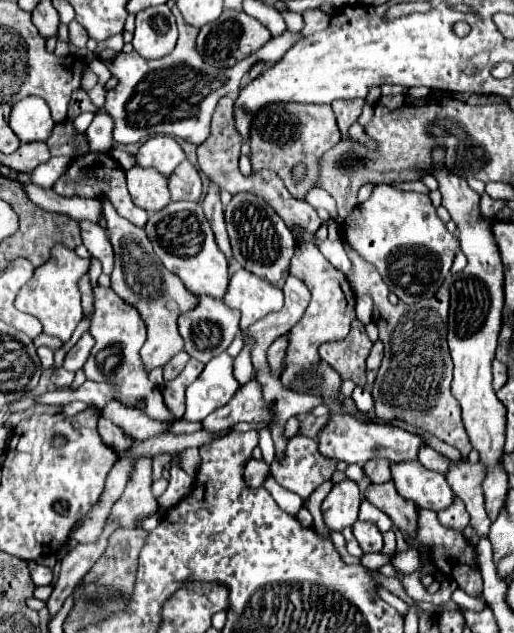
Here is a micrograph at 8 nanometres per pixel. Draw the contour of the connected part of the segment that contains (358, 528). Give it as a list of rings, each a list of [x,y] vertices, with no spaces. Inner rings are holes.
[[[356,522],[352,526],[352,530],[354,530],[354,538],[358,540],[358,544],[360,544],[364,554],[380,552],[384,548],[382,532],[374,524],[370,524],[370,522]]]

